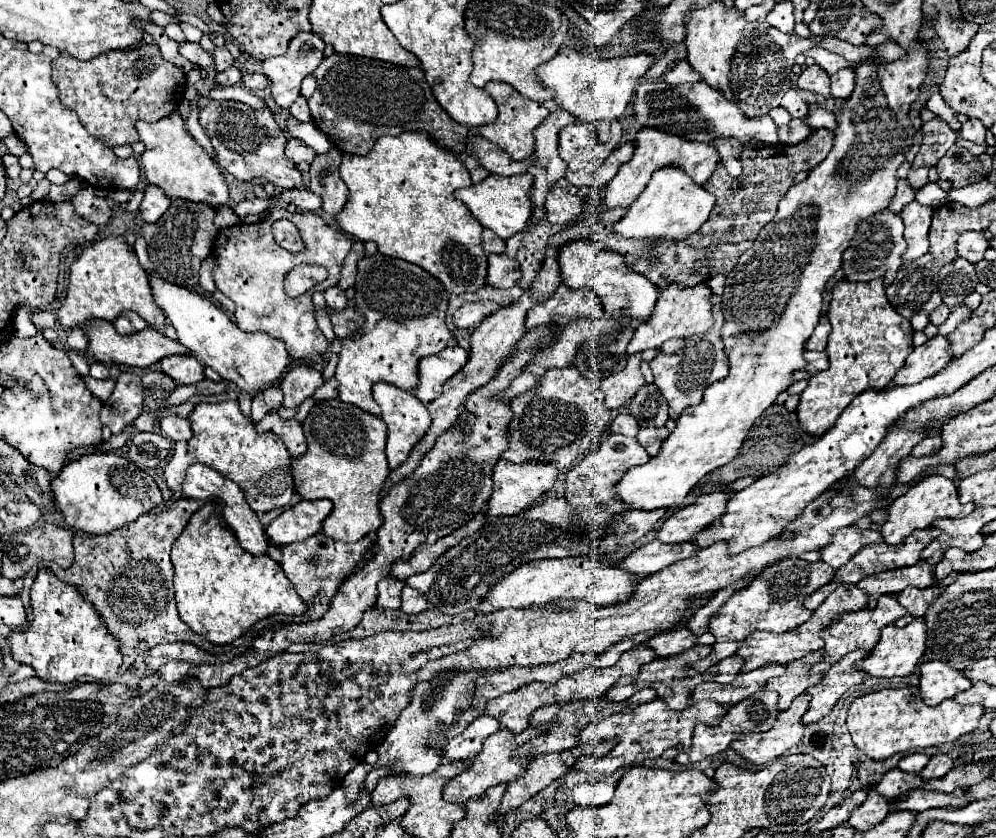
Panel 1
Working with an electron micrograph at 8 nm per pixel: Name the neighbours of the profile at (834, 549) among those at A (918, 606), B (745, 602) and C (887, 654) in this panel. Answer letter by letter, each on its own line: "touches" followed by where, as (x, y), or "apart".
A: apart
B: touches (828, 564)
C: apart

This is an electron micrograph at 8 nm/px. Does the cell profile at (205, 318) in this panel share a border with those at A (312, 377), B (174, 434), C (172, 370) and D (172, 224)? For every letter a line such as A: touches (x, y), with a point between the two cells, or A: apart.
A: touches (285, 372)
B: apart
C: touches (197, 358)
D: touches (172, 282)

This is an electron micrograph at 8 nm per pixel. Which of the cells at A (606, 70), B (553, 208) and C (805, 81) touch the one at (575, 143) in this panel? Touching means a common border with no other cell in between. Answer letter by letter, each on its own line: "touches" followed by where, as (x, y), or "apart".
A: touches (595, 129)
B: touches (568, 189)
C: apart

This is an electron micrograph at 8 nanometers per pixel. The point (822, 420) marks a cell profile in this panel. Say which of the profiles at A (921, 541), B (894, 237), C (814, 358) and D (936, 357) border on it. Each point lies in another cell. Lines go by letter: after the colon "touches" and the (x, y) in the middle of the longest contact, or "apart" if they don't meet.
A: apart
B: touches (868, 281)
C: touches (822, 370)
D: touches (900, 368)

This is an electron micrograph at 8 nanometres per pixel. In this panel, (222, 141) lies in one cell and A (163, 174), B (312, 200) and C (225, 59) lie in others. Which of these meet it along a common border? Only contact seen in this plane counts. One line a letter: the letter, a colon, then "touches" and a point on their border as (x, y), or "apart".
A: touches (217, 163)
B: touches (293, 187)
C: apart

